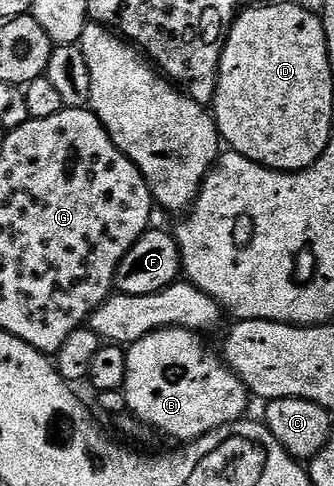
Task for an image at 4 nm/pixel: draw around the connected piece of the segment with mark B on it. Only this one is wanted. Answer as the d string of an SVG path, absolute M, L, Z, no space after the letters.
M163 327L159 331L149 333L145 337L141 337L136 343L130 344L126 348L127 352L127 372L125 373L125 381L123 382L123 392L127 398L127 410L135 418L147 424L148 427L156 432L164 431L167 435L172 435L173 438L179 439L175 441L190 441L192 439L200 439L203 435L208 435L210 431L215 431L219 427L225 426L227 423L237 423L244 418L243 415L247 411L247 399L249 400L249 392L247 386L239 380L239 376L223 362L218 354L215 355L209 348L203 344L204 336L197 331L189 329L181 329L180 327Z

